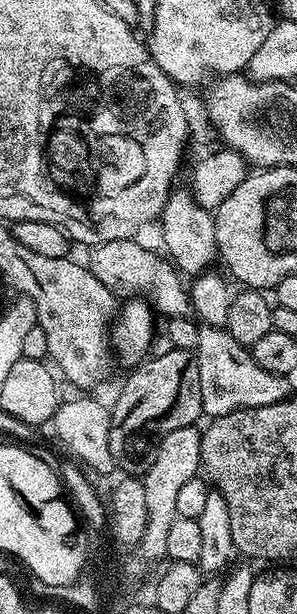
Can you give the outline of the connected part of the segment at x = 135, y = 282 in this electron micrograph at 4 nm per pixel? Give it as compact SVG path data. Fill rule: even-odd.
M129 238L127 240L115 240L114 242L95 245L95 247L89 251L92 253L89 254L88 260L86 259L87 268L94 274L94 278L98 278L98 282L102 282L102 286L106 286L117 297L147 297L153 309L155 309L159 315L161 312L164 318L188 316L191 313L191 293L186 287L186 284L183 284L185 281L182 279L181 273L178 271L176 265L163 255L160 255L161 257L155 256L150 249L143 248L138 241L139 239Z

